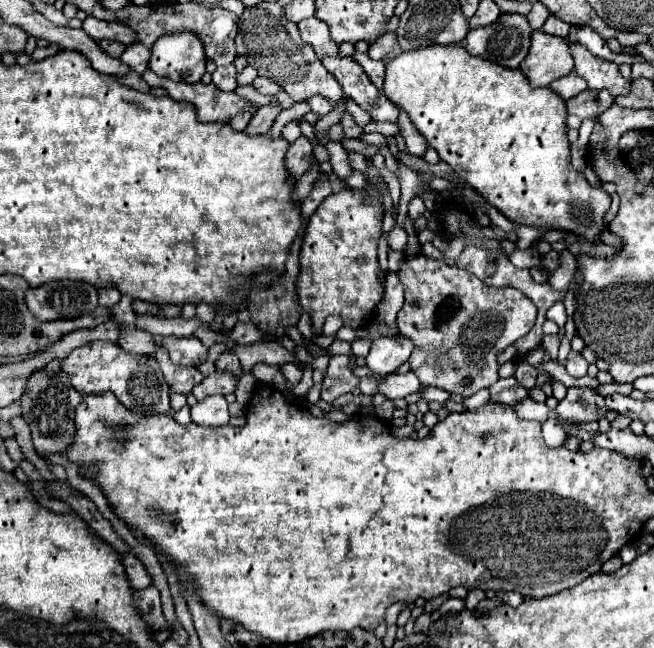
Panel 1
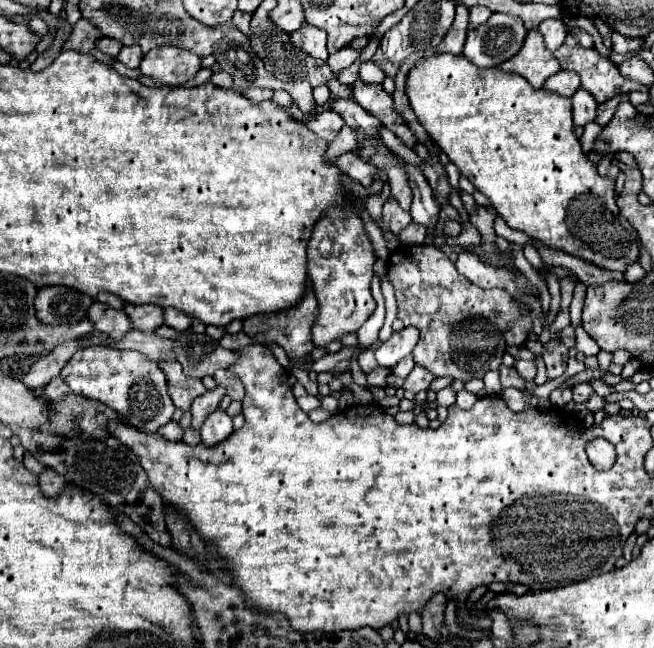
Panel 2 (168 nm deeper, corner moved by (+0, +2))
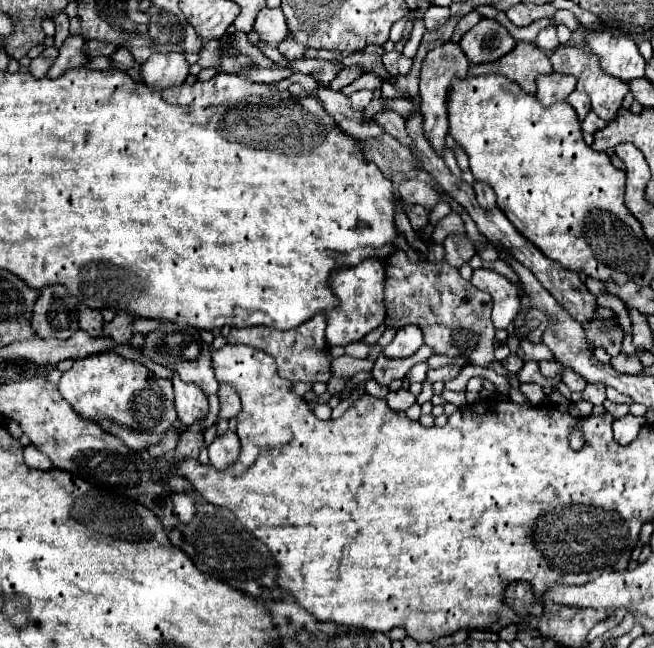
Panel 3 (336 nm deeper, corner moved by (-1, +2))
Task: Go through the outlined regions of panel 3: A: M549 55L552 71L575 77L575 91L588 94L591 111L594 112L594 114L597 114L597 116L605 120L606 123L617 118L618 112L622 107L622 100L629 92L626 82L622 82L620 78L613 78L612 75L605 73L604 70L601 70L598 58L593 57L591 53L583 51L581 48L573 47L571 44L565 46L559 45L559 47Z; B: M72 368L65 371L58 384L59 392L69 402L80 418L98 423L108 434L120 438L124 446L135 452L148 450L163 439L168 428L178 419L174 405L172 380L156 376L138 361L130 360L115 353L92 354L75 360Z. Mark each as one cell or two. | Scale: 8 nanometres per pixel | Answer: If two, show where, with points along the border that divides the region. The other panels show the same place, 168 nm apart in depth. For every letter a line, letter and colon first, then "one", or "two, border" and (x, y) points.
A: one
B: two, border (99, 423), (102, 420), (109, 420), (140, 432), (146, 431), (162, 436)

